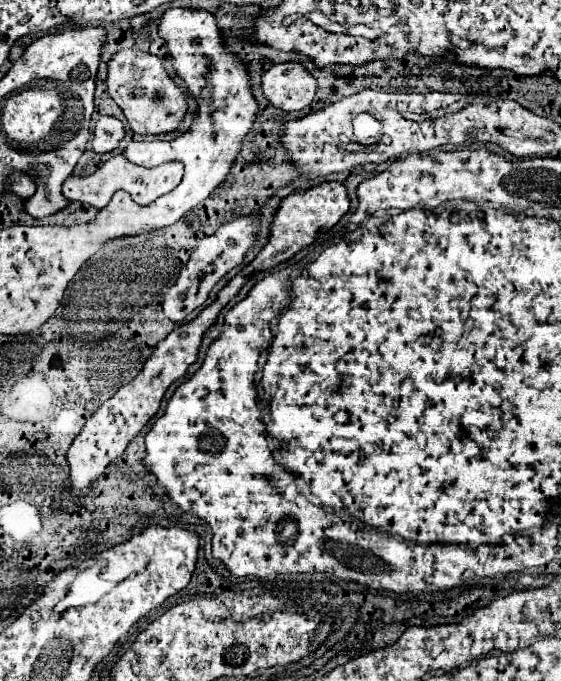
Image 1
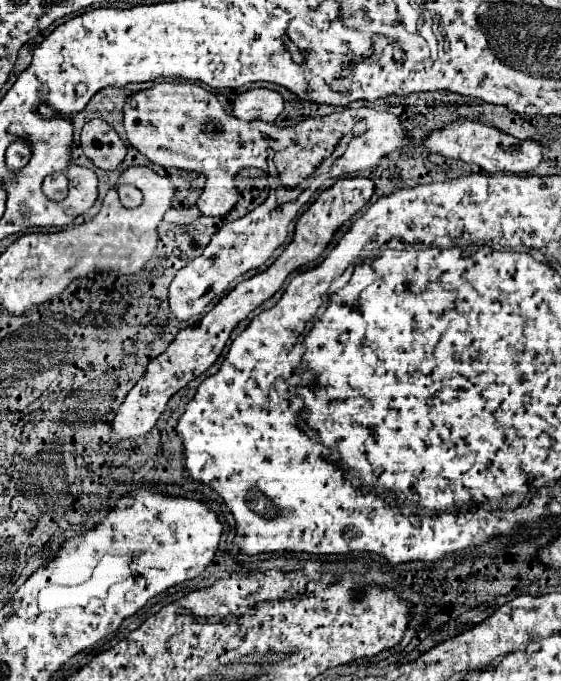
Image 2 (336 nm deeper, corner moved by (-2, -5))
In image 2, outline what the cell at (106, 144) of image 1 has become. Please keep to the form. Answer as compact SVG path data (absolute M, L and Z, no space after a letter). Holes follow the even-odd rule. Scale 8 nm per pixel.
M91 120L81 130L81 148L101 170L115 170L127 154L127 146L103 120Z

